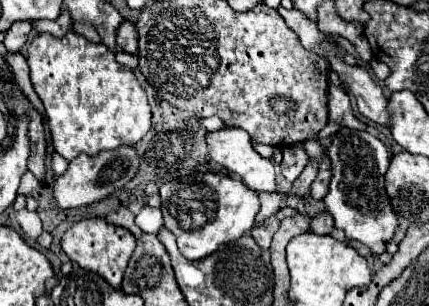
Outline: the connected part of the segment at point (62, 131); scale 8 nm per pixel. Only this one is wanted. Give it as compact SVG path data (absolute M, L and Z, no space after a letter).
M73 30L63 38L37 34L27 50L31 82L45 106L51 142L57 154L73 160L81 152L97 156L103 150L135 146L151 128L147 94L133 72L117 64L103 44L93 44Z

